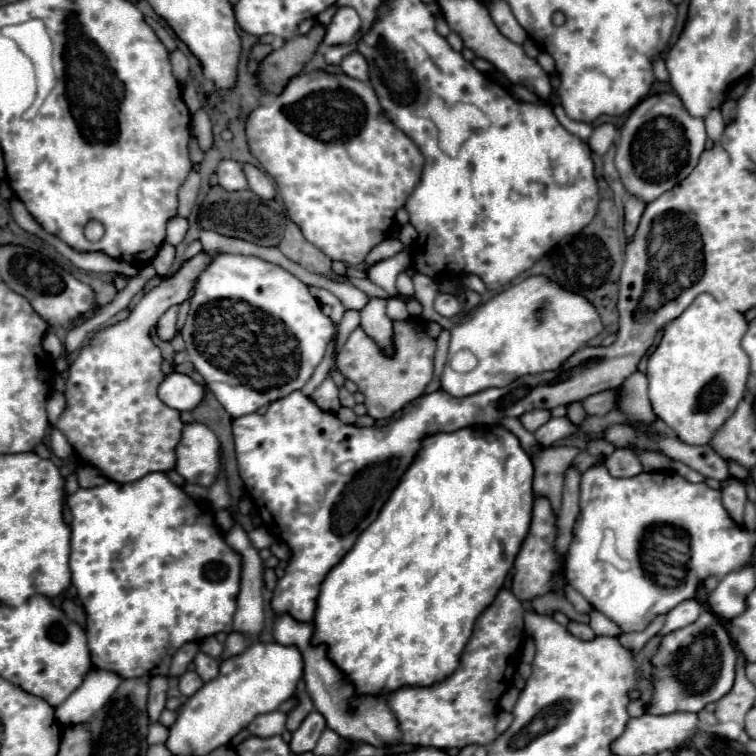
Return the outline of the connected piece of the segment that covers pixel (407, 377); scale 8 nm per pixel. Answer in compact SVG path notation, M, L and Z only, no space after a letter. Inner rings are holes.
M412 317L408 321L394 321L394 341L396 353L388 357L386 353L380 353L380 345L376 345L376 341L372 341L364 329L356 327L336 355L338 369L346 379L358 385L358 391L366 397L364 403L368 407L368 415L374 419L392 417L408 401L420 397L434 373L436 339L426 333L422 319Z

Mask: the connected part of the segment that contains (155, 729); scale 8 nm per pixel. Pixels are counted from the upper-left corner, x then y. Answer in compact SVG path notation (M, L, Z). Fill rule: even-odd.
M152 723L152 725L150 725L150 731L148 731L148 737L146 737L148 747L164 743L166 737L168 737L168 729L166 729L164 725L160 725L160 723Z

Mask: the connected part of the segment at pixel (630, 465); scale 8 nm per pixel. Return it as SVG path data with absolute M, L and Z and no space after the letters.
M616 449L610 457L604 459L604 465L612 473L612 477L634 477L642 471L638 455L630 449Z

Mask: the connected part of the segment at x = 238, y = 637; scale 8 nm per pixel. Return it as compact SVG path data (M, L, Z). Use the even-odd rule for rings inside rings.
M232 631L232 633L228 635L228 639L226 639L226 649L224 649L224 653L222 653L222 659L232 657L232 655L240 655L244 649L246 649L246 637L244 637L242 633Z

